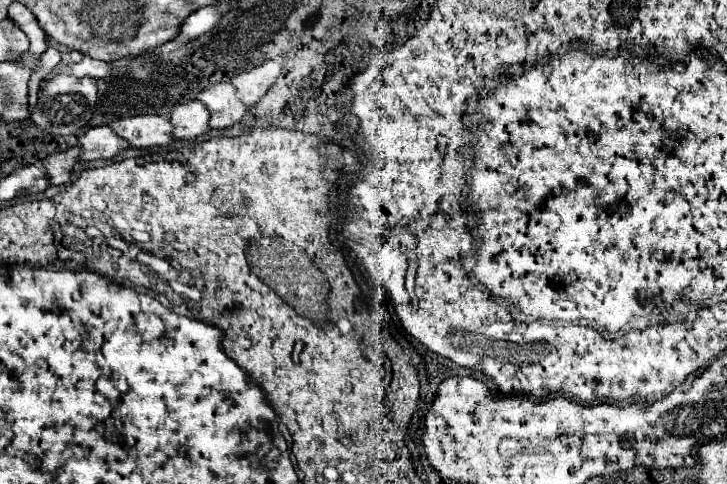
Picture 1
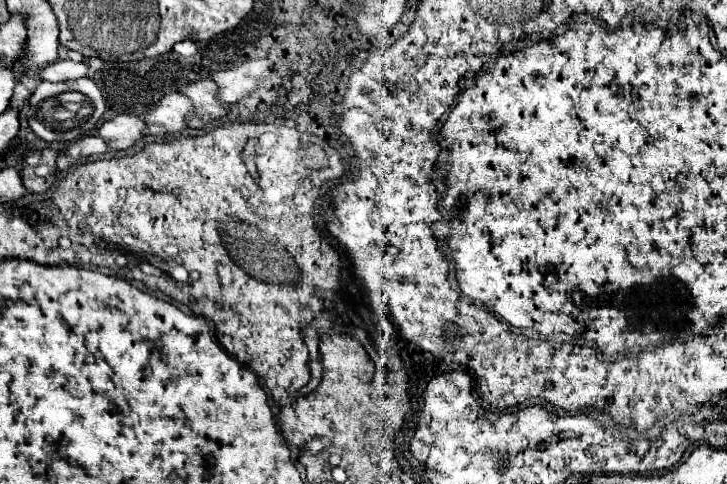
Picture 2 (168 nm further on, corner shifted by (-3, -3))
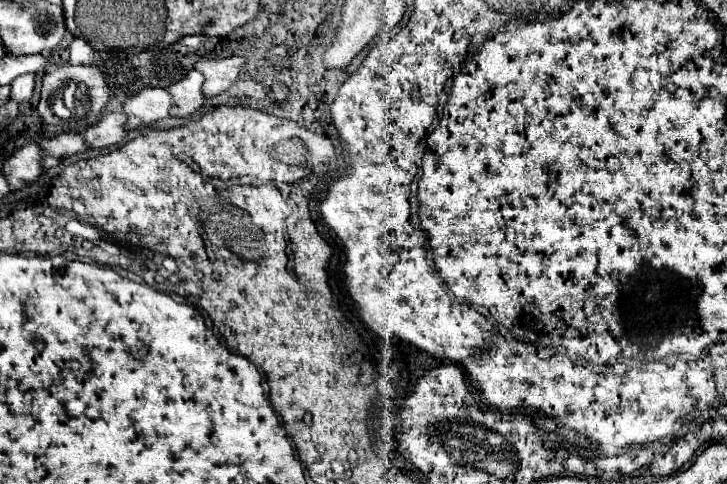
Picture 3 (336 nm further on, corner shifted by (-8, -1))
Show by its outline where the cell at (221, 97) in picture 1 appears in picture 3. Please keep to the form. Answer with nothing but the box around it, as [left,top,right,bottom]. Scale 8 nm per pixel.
[166,70,206,118]

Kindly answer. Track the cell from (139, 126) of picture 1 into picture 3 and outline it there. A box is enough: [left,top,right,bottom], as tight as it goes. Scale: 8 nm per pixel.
[84,112,128,148]

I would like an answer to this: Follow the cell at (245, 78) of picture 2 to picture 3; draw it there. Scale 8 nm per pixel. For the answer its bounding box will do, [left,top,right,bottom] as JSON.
[194,56,246,96]

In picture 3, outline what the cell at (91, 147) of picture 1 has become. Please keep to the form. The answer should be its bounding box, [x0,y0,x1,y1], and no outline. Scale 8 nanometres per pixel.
[38,134,88,168]

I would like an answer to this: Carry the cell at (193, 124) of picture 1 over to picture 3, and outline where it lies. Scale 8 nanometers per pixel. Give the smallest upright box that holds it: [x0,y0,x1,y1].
[124,88,174,130]

